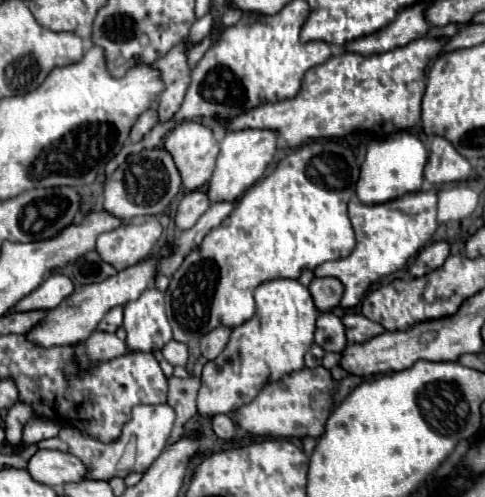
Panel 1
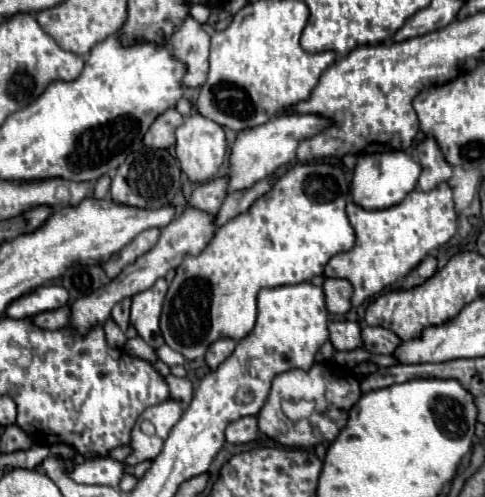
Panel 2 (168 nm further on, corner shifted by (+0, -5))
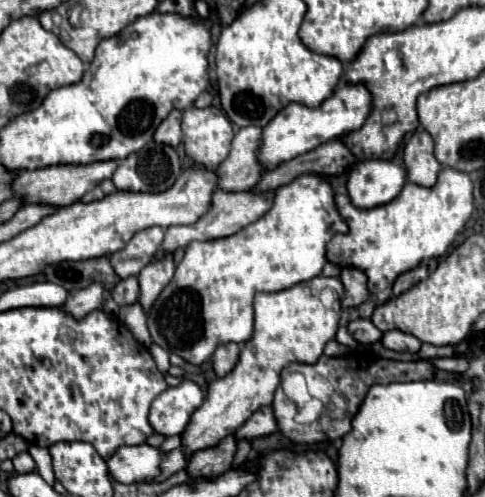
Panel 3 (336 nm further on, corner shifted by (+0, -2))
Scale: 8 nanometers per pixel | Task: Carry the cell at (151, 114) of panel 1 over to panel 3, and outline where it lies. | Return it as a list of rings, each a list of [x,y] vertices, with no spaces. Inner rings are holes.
[[[173,111],[173,113],[169,113],[169,117],[157,127],[155,141],[157,141],[157,143],[165,143],[165,145],[173,145],[173,147],[177,147],[177,145],[181,143],[181,139],[183,139],[181,117],[183,117],[181,111]]]

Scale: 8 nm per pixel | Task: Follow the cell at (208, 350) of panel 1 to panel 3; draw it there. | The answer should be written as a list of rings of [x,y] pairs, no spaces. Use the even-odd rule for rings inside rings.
[[[237,343],[219,345],[213,355],[213,369],[215,369],[217,377],[225,377],[229,371],[233,371],[237,359],[239,359],[239,345]]]

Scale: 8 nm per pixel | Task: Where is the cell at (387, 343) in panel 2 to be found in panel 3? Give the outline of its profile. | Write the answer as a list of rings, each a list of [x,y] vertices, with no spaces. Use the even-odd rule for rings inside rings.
[[[389,331],[383,335],[383,345],[387,349],[393,349],[393,351],[401,351],[401,353],[417,353],[421,349],[421,341],[409,333],[403,333],[403,331]]]

